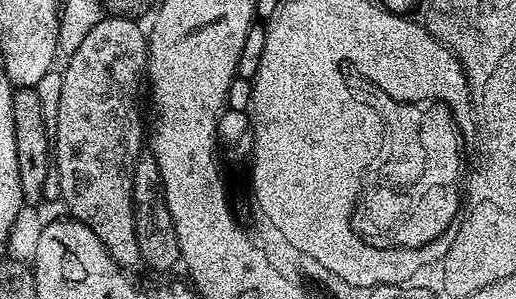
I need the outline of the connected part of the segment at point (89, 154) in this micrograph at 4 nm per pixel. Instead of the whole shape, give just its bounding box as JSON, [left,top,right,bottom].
[52,16,150,274]

